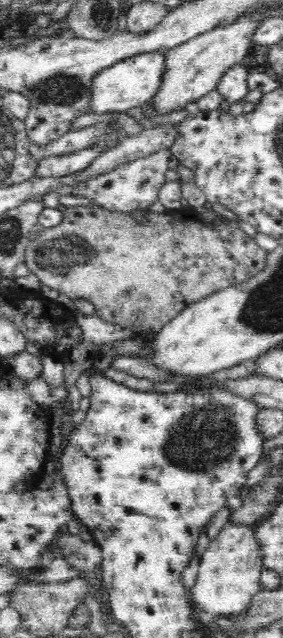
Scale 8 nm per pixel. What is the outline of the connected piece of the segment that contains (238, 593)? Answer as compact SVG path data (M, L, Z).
M236 524L230 526L224 525L220 533L218 533L218 535L214 539L212 539L206 551L202 553L196 582L194 583L194 586L192 586L192 588L188 590L188 596L193 607L193 611L195 613L204 612L210 613L210 615L219 616L232 616L243 614L248 610L248 606L250 605L250 602L252 601L254 595L256 595L256 593L258 593L258 591L260 591L262 587L264 587L262 581L260 580L260 577L262 577L262 575L260 574L262 573L262 570L262 550L260 550L258 544L254 542L254 529L252 529L250 526L236 526Z

